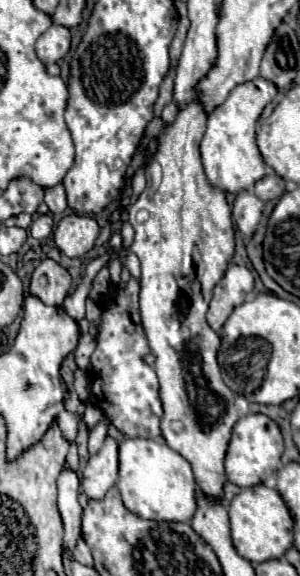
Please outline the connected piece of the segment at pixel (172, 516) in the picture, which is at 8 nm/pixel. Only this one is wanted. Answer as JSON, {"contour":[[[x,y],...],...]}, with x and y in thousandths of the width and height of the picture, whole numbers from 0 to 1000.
{"contour":[[[420,762],[400,769],[400,821],[387,839],[427,887],[507,905],[620,908],[653,891],[653,839],[627,800],[513,762]]]}

